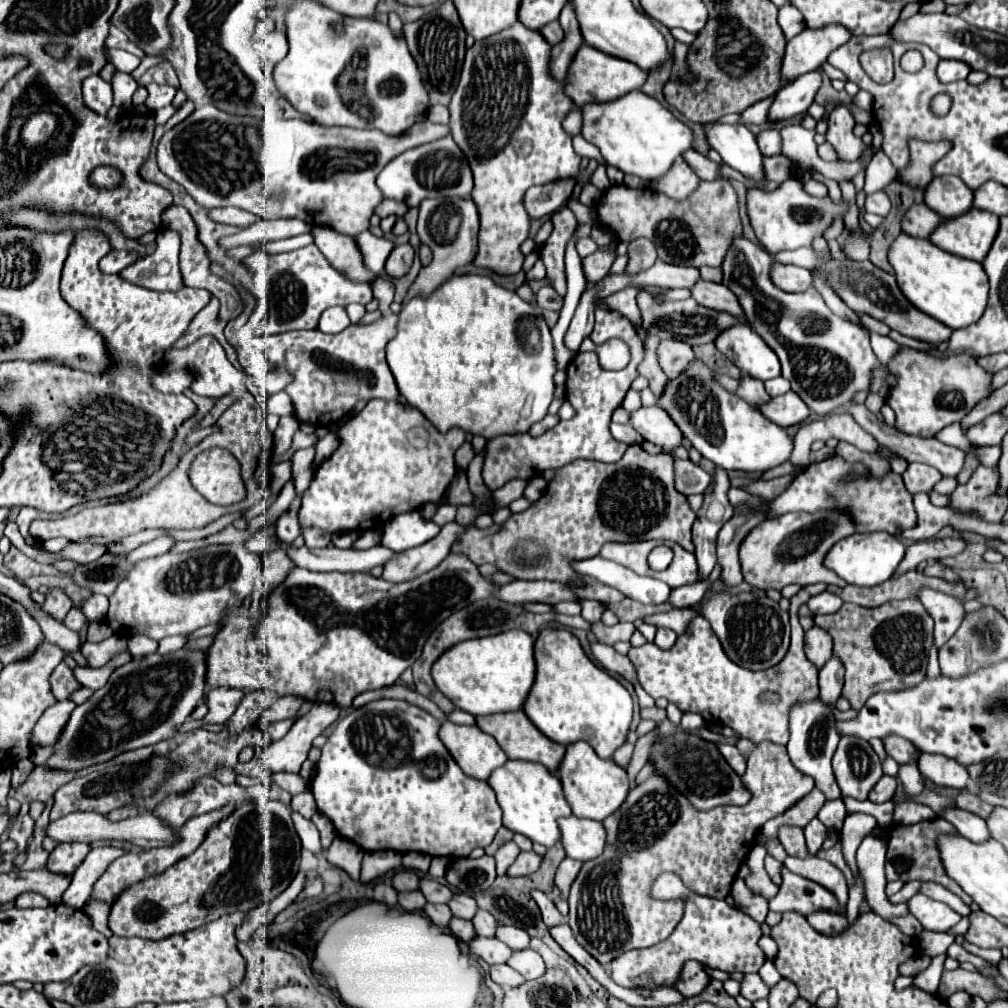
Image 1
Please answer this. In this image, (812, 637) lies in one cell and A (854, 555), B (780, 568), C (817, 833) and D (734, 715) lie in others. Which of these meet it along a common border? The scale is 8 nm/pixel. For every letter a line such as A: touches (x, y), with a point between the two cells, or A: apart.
A: apart
B: apart
C: apart
D: touches (805, 652)

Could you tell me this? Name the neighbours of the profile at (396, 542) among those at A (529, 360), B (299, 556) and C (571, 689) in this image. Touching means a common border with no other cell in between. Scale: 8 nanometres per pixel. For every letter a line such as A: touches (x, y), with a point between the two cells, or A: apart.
A: apart
B: touches (390, 548)
C: apart

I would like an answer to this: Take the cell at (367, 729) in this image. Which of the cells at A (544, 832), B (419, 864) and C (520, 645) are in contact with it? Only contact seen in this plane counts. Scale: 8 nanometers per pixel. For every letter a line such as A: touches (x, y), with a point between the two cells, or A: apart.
A: touches (497, 802)
B: touches (418, 851)
C: apart

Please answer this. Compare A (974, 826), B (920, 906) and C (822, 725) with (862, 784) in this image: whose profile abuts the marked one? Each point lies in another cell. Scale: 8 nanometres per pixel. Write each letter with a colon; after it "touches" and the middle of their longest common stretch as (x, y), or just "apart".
A: apart
B: apart
C: touches (832, 767)

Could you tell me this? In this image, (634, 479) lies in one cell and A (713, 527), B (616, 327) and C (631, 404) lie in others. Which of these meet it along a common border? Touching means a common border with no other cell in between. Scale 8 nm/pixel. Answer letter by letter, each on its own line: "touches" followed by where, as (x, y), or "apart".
A: touches (691, 534)
B: touches (595, 460)
C: apart

